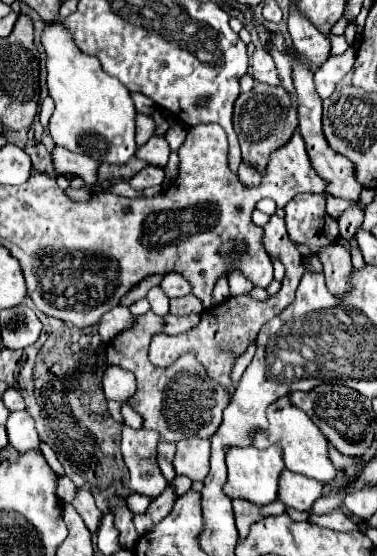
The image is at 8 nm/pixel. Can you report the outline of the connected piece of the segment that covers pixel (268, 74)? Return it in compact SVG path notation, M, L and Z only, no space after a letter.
M255 50L253 52L253 78L257 82L263 82L263 84L269 84L269 86L279 86L281 80L277 76L277 68L275 68L275 62L271 58L271 54L267 54L265 50Z

